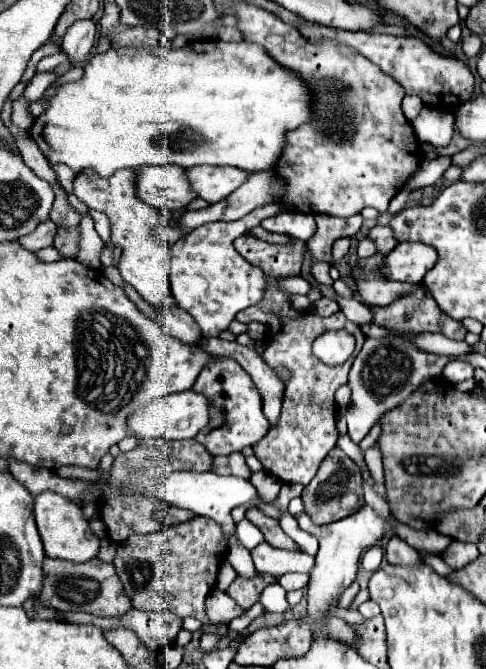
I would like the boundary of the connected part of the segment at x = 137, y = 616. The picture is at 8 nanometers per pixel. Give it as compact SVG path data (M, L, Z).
M130 609L122 617L108 617L108 619L94 617L88 613L60 613L60 619L70 623L90 623L100 629L112 629L112 627L132 629L138 635L138 639L152 651L174 641L178 631L182 629L182 619L166 611L146 613L146 611Z

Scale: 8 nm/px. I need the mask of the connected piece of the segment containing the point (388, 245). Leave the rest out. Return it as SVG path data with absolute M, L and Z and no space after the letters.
M376 225L374 229L370 229L370 237L372 241L376 243L378 251L380 253L390 253L396 245L398 245L398 239L394 237L394 233L390 231L390 225Z

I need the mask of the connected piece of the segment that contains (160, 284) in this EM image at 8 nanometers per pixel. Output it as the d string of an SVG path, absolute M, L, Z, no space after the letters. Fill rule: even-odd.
M92 169L78 173L74 179L74 195L84 201L90 209L104 211L112 223L112 243L122 249L118 271L126 283L130 283L140 297L158 311L176 307L174 295L170 293L170 247L164 241L156 241L154 229L164 223L170 213L154 209L140 201L136 195L136 169L122 169L112 177L98 177Z

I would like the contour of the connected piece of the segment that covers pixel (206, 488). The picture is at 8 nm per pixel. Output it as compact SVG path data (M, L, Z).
M174 471L168 477L160 477L150 489L146 489L146 493L152 495L152 497L158 497L162 501L166 501L168 505L184 507L184 509L194 511L196 515L210 517L212 521L216 521L218 525L222 525L222 531L228 539L226 559L230 559L230 565L236 569L238 575L246 575L246 577L256 575L256 573L252 573L256 569L254 569L254 563L252 563L252 557L250 557L248 549L241 546L238 542L235 533L236 523L232 521L231 517L232 509L238 507L240 503L248 503L252 499L260 501L260 497L258 497L258 493L256 493L256 489L252 487L250 481L244 481L240 477L222 477L222 475L216 475L216 473Z

